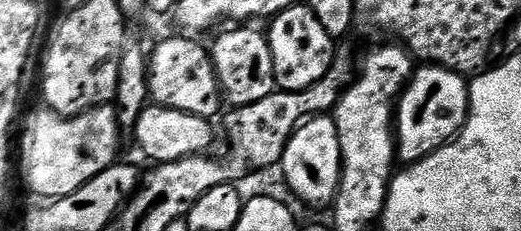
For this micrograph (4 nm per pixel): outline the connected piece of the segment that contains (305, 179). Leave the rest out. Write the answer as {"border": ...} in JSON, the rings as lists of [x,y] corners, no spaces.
{"border":[[[319,115],[303,121],[297,131],[288,139],[280,162],[282,177],[286,185],[306,205],[325,210],[333,206],[334,196],[342,178],[342,156],[340,155],[340,135],[336,135],[333,116]]]}

